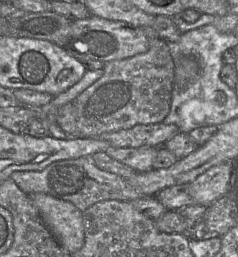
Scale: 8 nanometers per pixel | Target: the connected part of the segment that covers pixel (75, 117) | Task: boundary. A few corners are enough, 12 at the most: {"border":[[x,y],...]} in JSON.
{"border":[[152,27],[150,48],[104,63],[57,110],[70,136],[98,138],[170,112],[174,60]]}

